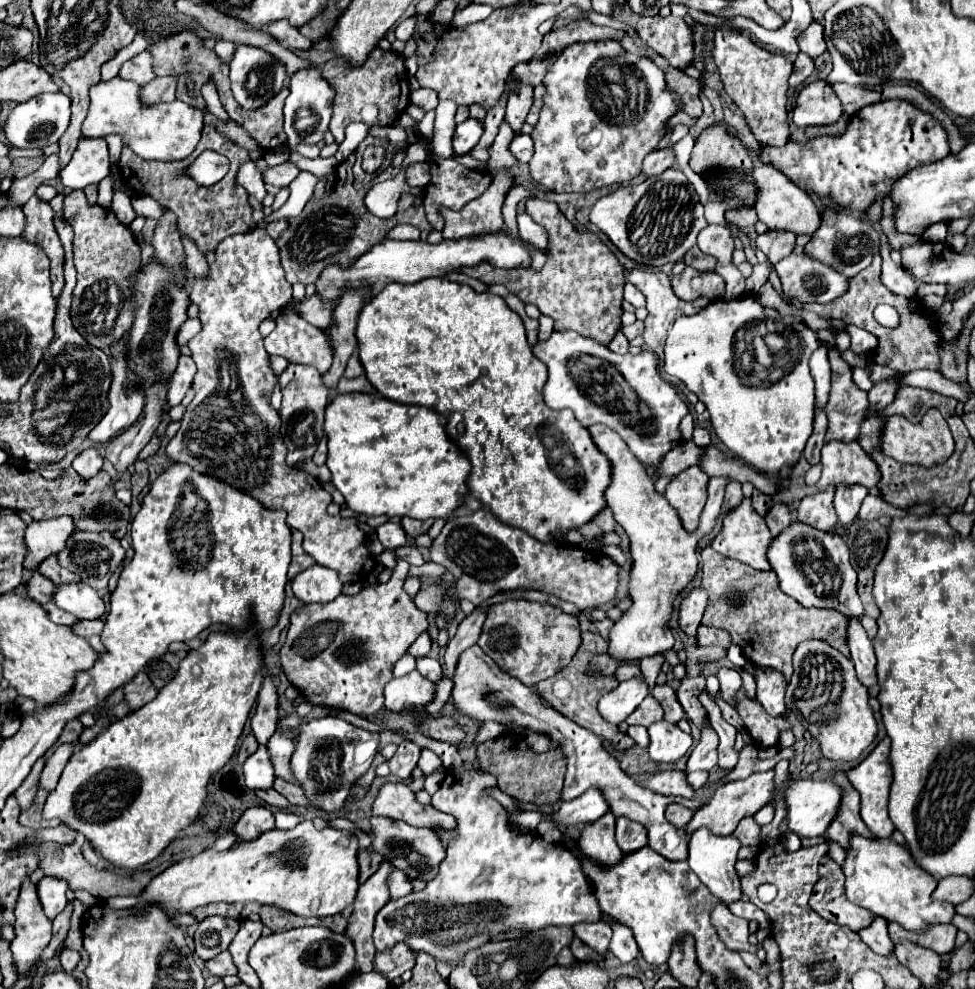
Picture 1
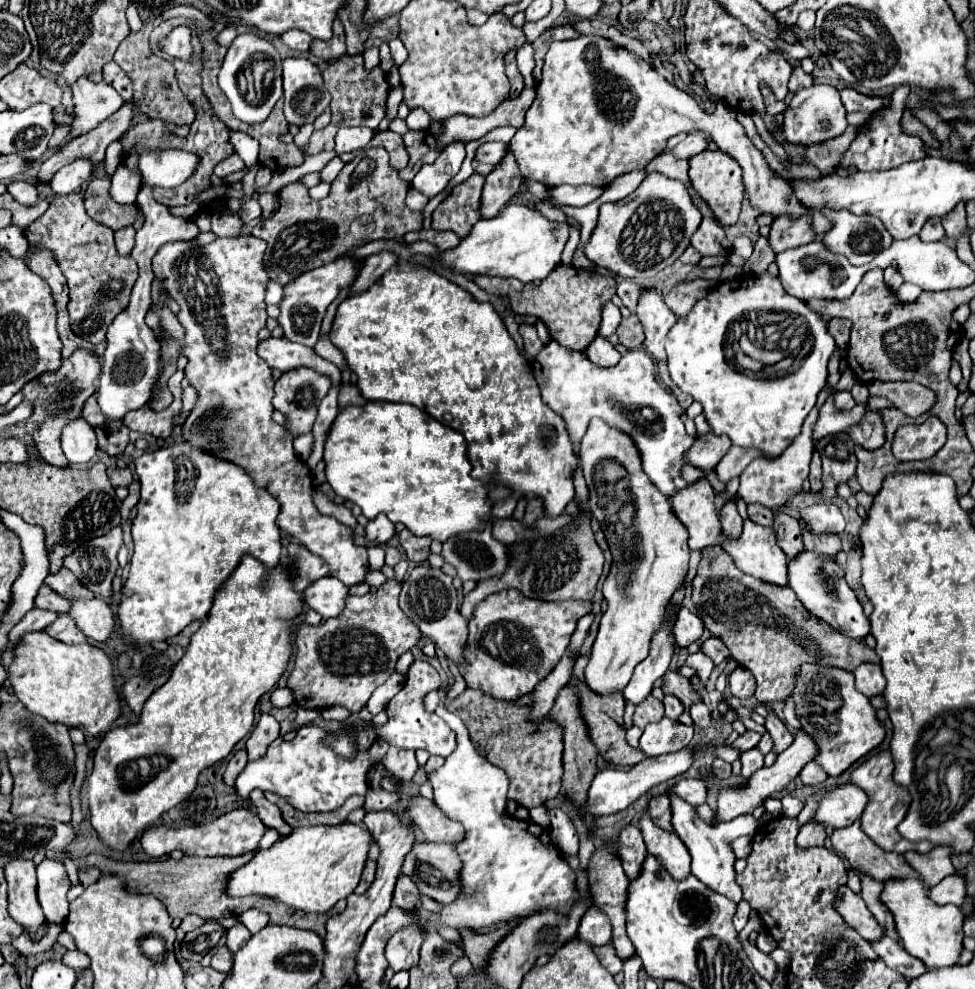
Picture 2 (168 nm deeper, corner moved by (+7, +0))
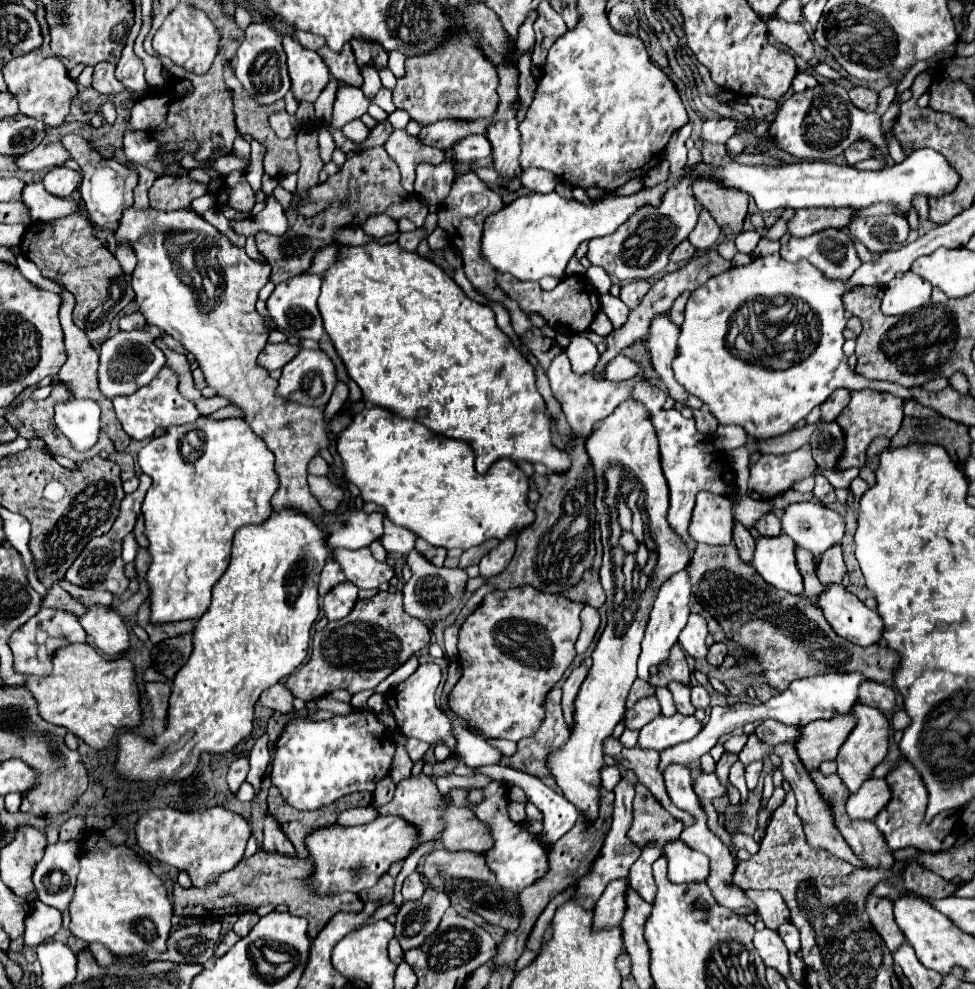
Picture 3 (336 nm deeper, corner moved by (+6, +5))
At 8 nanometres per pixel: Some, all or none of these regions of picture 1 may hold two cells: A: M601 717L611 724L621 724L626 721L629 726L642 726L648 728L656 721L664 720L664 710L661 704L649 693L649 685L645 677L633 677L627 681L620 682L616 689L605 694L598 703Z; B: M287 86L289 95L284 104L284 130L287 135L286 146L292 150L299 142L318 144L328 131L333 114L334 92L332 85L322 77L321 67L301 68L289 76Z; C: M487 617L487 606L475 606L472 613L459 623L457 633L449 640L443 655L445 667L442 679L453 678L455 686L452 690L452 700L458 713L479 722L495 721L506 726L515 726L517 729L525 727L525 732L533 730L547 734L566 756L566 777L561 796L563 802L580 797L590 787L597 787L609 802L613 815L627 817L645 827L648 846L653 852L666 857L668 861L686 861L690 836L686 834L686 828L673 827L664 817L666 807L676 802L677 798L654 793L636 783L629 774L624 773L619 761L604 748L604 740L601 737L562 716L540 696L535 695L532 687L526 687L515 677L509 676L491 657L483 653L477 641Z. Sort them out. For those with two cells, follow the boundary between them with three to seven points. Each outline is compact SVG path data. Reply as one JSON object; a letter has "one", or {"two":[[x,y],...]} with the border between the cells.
{"A":{"two":[[649,693],[626,717],[626,720]]},"B":"one","C":{"two":[[476,644],[467,646],[458,655],[452,676]]}}

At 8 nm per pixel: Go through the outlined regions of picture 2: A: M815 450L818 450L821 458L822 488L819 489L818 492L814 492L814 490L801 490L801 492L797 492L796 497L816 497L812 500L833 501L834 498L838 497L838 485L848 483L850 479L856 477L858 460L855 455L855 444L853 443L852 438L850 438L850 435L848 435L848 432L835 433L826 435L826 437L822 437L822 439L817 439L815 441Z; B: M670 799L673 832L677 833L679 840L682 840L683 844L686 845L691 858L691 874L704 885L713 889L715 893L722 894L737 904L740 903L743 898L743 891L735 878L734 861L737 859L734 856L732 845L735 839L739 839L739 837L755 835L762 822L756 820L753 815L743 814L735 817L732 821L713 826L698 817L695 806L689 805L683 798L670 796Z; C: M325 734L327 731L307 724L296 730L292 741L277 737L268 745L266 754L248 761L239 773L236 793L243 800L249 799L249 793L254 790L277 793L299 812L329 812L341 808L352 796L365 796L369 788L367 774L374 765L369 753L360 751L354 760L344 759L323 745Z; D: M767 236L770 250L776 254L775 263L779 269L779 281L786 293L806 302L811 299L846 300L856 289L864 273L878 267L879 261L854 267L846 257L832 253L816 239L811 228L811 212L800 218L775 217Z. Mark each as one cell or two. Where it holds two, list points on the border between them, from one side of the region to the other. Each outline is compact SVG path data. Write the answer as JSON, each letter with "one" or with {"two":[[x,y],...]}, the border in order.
{"A":"one","B":"one","C":"one","D":{"two":[[815,239],[805,244],[786,248],[776,255]]}}

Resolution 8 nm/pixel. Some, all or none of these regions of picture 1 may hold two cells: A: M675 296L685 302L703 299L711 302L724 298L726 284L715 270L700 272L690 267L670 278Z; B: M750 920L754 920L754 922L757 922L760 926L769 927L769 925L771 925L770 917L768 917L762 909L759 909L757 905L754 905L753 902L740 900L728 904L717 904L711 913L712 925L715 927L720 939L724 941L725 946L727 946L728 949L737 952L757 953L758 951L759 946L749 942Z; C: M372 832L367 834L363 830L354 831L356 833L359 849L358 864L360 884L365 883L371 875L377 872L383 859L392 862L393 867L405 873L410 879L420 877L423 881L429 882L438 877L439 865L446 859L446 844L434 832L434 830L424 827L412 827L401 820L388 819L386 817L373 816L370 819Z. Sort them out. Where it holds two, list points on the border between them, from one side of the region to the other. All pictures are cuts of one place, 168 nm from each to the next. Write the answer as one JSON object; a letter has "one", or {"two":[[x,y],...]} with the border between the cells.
{"A":"one","B":{"two":[[726,904],[725,906],[734,916],[748,921]]},"C":{"two":[[370,834],[372,848],[384,857]]}}

